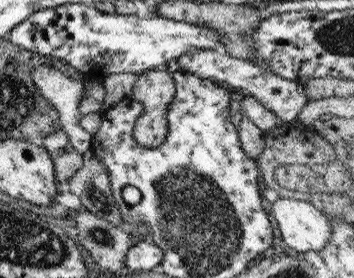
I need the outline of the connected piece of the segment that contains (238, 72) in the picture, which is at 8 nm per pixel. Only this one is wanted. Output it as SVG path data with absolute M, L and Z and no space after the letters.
M199 49L194 53L187 53L176 59L186 72L201 78L213 80L227 87L237 88L249 92L258 103L268 111L277 115L284 122L292 122L299 117L299 113L307 104L309 98L305 94L302 82L278 77L272 72L264 71L260 66L243 59L232 58L223 50Z

